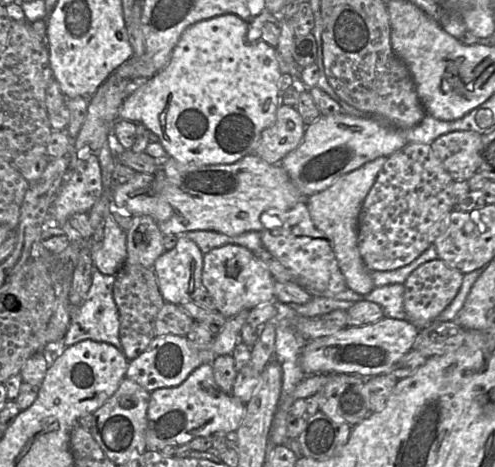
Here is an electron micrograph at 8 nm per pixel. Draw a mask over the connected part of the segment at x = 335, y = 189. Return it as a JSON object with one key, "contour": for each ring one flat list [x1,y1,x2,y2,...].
{"contour":[[380,156,339,177,331,186,305,198,311,219,330,241,347,287,358,294,369,294,374,288,371,271,358,248,358,224,362,204,372,188,387,157]]}

